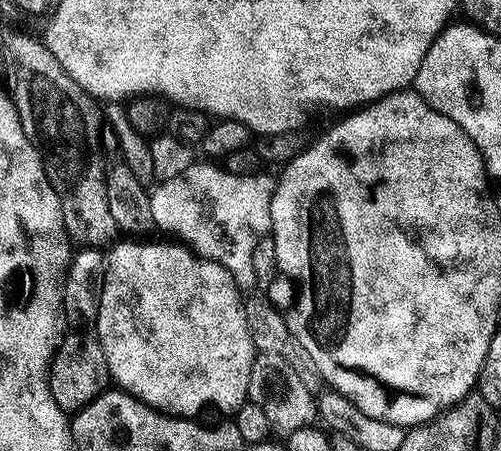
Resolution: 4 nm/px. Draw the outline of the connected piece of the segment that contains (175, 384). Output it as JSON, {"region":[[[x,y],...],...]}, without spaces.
{"region":[[[124,238],[121,244],[113,243],[107,249],[104,257],[104,275],[100,281],[100,301],[98,302],[98,314],[94,321],[94,335],[96,341],[102,346],[102,354],[106,354],[106,366],[108,367],[111,383],[119,391],[129,392],[131,396],[153,408],[155,412],[165,412],[168,416],[196,418],[201,415],[199,412],[203,408],[208,407],[217,408],[220,412],[235,414],[248,400],[250,370],[254,366],[257,351],[254,342],[250,338],[250,326],[246,326],[245,297],[235,284],[232,272],[226,266],[222,266],[218,262],[209,260],[207,257],[193,251],[186,243],[139,244],[136,240],[139,239]]]}

